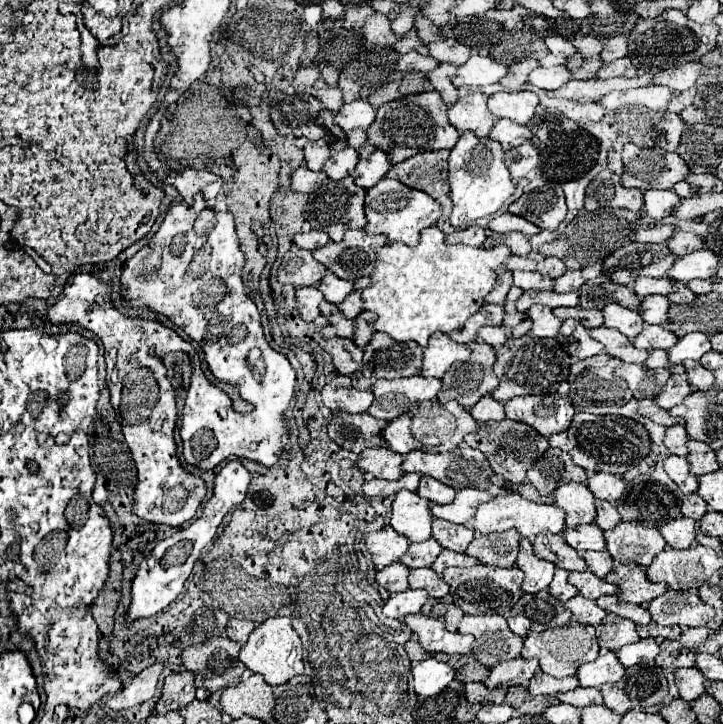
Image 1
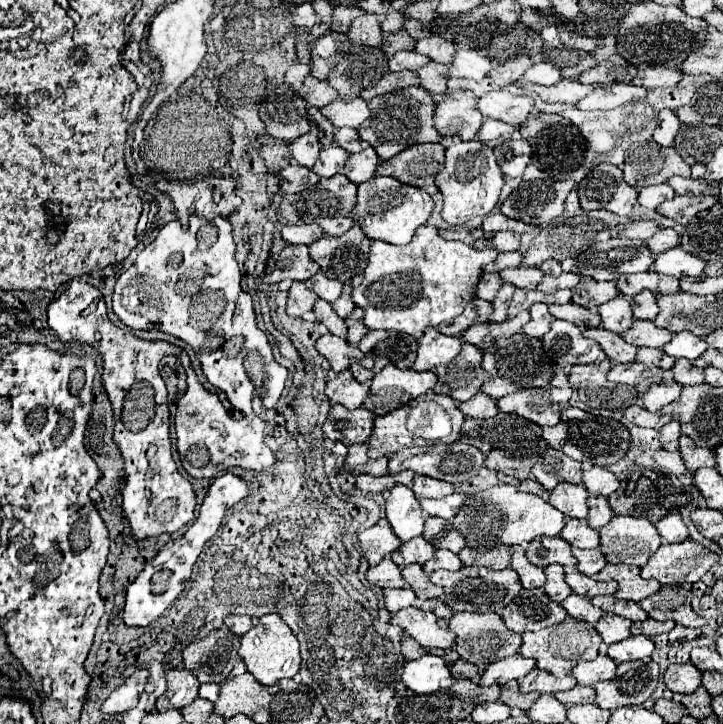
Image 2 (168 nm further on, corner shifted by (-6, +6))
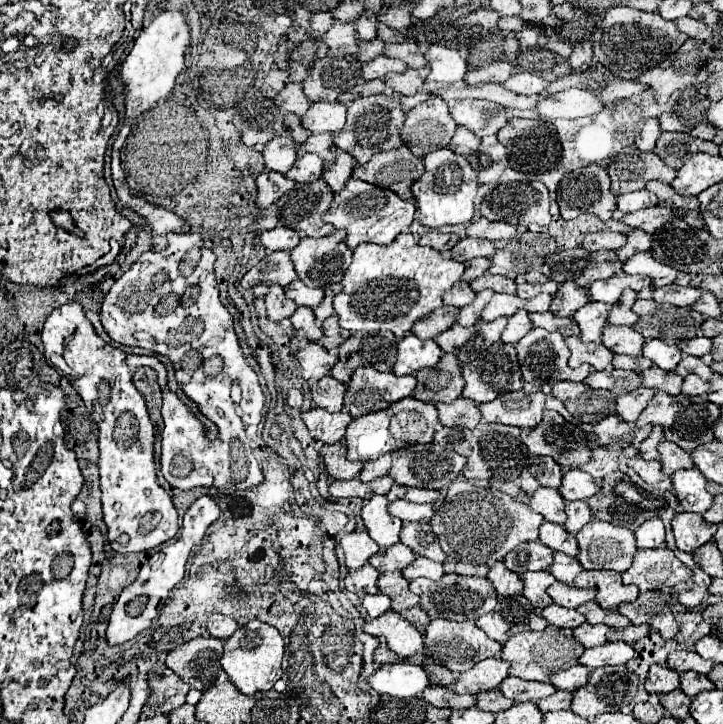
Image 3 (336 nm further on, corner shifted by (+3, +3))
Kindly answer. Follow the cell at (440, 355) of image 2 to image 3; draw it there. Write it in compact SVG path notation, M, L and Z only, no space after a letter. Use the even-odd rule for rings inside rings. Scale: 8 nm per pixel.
M412 334L404 336L396 348L398 348L398 356L396 356L396 362L392 368L392 372L396 376L414 374L420 368L430 368L442 356L442 350L438 348L438 344L434 340L420 340Z

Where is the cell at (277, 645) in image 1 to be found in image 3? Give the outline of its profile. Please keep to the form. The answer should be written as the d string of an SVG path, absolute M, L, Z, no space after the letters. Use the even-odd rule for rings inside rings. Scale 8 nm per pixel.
M250 620L248 624L240 626L228 640L224 640L224 652L220 658L220 666L228 674L230 682L242 694L254 694L260 690L272 690L272 686L280 680L282 654L284 654L284 640L278 634L278 630L258 620Z

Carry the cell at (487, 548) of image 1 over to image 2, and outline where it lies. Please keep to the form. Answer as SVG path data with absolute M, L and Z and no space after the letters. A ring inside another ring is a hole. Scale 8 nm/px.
M495 545L491 549L471 549L465 547L459 557L463 559L463 565L477 565L477 567L491 567L491 569L503 569L511 563L511 547L507 545Z

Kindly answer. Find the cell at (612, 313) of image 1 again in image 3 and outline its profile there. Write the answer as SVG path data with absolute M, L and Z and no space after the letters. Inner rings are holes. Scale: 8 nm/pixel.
M590 302L584 304L578 312L572 316L580 328L582 342L600 342L602 328L608 318L608 304L604 302Z

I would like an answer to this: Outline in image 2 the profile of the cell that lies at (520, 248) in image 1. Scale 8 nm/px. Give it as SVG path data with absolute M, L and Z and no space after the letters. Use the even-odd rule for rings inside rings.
M497 231L491 235L491 247L499 251L517 251L521 247L521 239L511 231Z

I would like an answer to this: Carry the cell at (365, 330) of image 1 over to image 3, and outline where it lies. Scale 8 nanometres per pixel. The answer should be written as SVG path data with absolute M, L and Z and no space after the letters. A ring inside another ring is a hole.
M338 316L326 318L324 324L322 324L322 330L324 330L324 336L322 336L322 340L320 340L322 348L326 348L326 350L336 350L336 348L344 342L342 328L338 326Z

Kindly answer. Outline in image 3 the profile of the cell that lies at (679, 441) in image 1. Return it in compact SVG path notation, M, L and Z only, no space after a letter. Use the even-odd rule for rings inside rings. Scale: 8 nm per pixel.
M654 426L654 428L652 428L652 432L650 432L650 436L648 436L648 438L646 438L646 440L640 444L638 454L640 454L644 460L656 460L656 458L658 458L656 446L660 444L662 436L664 436L662 428L660 428L660 426Z

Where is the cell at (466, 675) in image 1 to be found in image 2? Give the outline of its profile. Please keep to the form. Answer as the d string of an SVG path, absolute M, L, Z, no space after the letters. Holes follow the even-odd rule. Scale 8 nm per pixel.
M457 659L453 665L451 665L451 675L455 679L477 679L479 677L479 667L465 661L465 659Z

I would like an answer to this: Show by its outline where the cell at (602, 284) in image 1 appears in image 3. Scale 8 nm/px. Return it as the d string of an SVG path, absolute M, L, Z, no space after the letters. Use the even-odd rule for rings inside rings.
M562 282L558 292L552 298L550 304L550 312L554 316L562 316L568 318L572 316L578 308L582 308L588 302L588 290L578 286L576 282Z

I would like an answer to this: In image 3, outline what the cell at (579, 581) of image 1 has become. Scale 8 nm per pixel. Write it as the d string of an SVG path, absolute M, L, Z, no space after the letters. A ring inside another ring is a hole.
M554 582L546 592L552 598L552 602L556 602L558 606L566 606L566 608L578 608L580 604L586 604L588 600L596 598L596 590L590 590L590 588L582 590L582 588L560 584L560 582Z

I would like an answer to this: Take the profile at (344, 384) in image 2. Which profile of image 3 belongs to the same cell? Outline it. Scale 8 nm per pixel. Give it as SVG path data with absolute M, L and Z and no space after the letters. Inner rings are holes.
M324 376L318 382L310 384L312 402L328 412L340 412L342 410L342 398L346 394L346 386L332 376Z

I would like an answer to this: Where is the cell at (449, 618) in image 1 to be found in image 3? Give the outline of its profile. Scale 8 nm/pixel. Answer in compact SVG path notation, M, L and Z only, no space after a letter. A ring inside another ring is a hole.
M414 606L414 608L410 608L410 610L406 610L404 612L404 618L414 626L414 628L418 628L420 632L430 624L430 618L428 618L428 614L420 608L420 606Z

